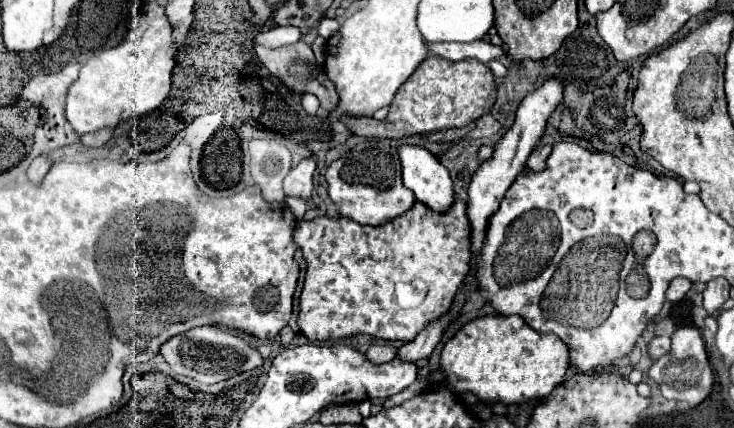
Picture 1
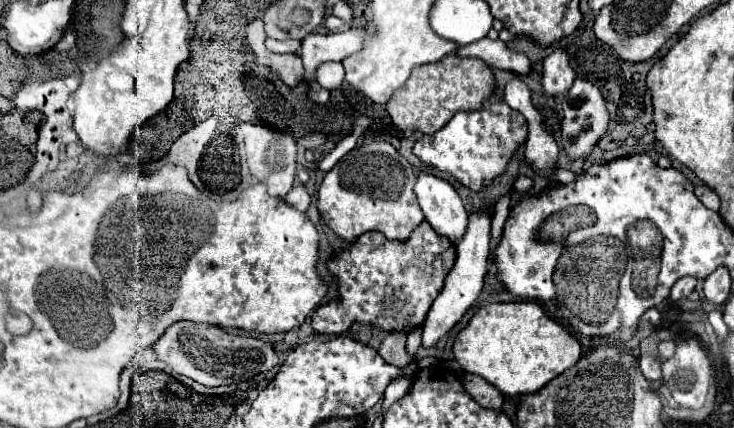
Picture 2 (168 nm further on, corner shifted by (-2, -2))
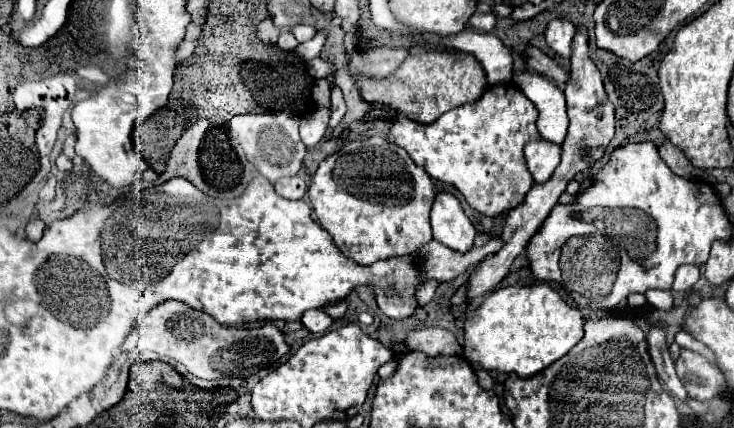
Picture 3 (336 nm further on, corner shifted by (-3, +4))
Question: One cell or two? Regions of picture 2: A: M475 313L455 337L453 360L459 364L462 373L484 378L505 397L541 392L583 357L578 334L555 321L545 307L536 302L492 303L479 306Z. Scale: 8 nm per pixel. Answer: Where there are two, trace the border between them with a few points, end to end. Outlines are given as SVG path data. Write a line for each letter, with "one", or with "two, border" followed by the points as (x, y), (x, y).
A: one

